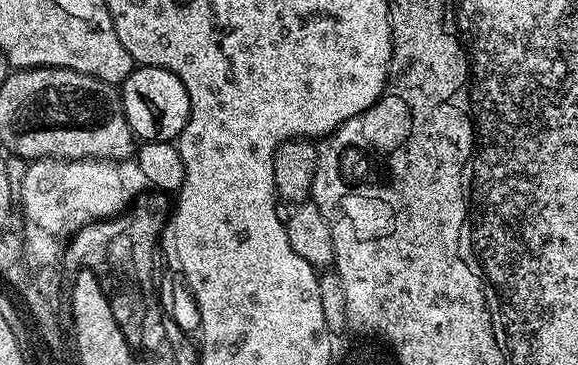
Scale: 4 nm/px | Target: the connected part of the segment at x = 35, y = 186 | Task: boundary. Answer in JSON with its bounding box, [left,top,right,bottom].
[17,158,127,236]

